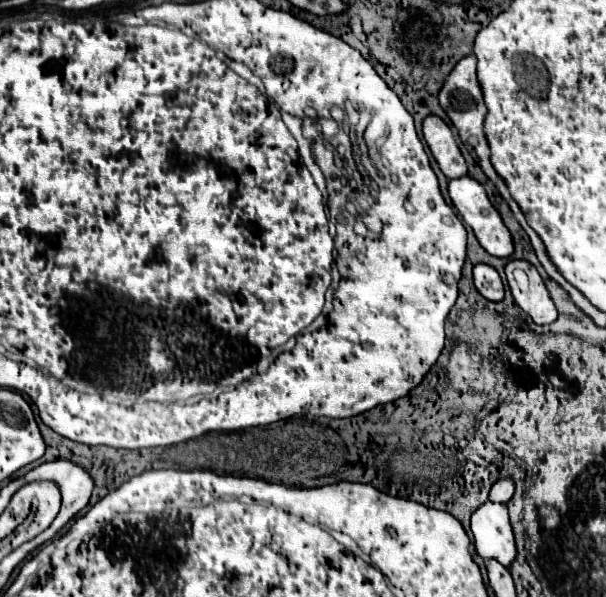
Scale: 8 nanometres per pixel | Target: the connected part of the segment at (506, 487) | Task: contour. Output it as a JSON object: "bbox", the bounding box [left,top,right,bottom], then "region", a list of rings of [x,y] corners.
{"bbox":[490,476,514,502],"region":[[[510,476],[506,478],[498,478],[490,490],[490,500],[496,502],[508,502],[514,494],[514,480]]]}

